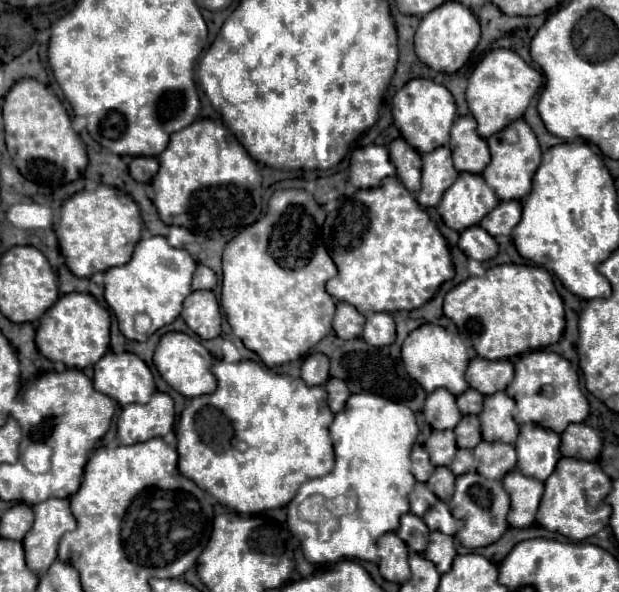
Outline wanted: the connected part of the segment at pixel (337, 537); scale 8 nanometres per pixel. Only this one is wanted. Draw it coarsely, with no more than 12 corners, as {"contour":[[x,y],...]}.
{"contour":[[351,394],[329,426],[335,468],[313,482],[357,494],[329,542],[287,524],[311,564],[379,562],[377,538],[409,512],[415,414]]}

